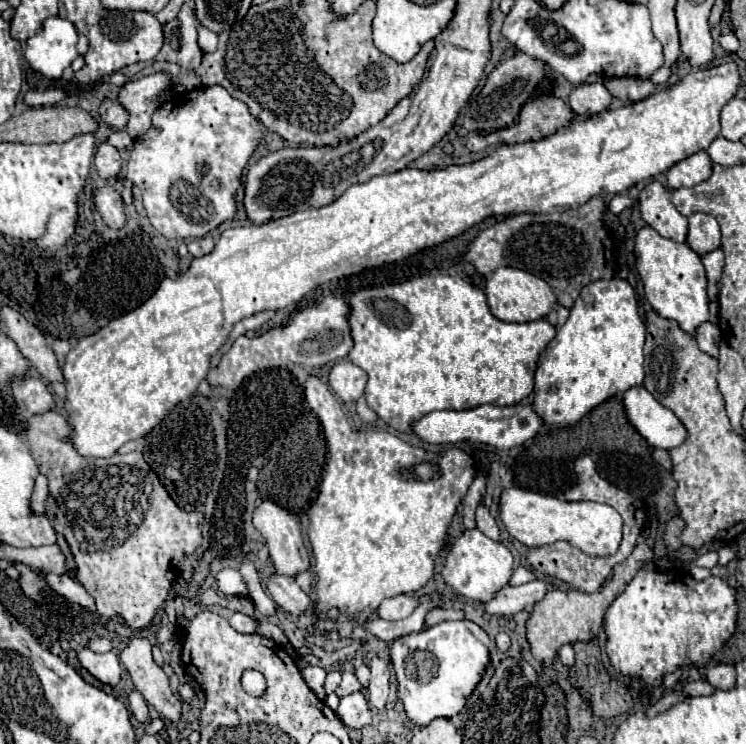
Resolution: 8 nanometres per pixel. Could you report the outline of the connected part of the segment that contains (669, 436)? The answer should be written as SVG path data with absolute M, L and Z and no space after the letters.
M643 386L629 388L623 396L623 404L629 422L651 446L673 450L685 442L685 424L673 414L673 410L661 406Z

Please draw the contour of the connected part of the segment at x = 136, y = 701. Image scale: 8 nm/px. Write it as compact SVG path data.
M131 692L131 694L129 694L129 706L131 706L133 716L135 716L139 722L149 722L147 702L145 702L145 698L143 698L139 692Z

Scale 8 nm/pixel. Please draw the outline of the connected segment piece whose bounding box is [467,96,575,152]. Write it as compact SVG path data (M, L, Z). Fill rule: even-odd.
M541 96L533 102L527 102L523 108L521 108L521 114L519 114L519 120L509 126L509 128L503 128L503 130L495 130L491 134L473 134L467 138L467 148L471 152L481 152L485 148L489 148L489 144L517 144L517 142L525 142L525 140L539 140L543 136L549 136L553 134L555 130L559 130L561 126L569 126L573 122L575 114L571 112L571 108L557 96Z

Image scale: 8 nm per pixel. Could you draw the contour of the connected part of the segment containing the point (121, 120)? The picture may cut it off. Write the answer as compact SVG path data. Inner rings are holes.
M107 96L99 106L99 118L119 130L119 128L125 128L129 114L125 114L125 108L117 102L115 96Z

